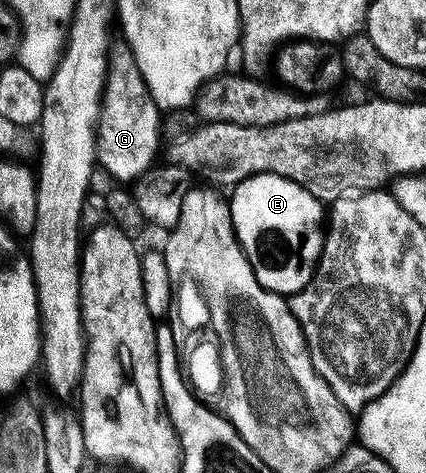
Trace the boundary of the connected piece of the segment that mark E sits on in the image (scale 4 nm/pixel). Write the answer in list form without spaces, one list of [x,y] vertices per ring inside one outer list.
[[[271,174],[251,176],[250,179],[235,185],[231,192],[232,228],[236,232],[237,242],[244,248],[246,258],[254,270],[255,283],[268,292],[279,292],[285,298],[291,297],[293,292],[301,292],[313,280],[313,273],[324,250],[325,233],[322,231],[322,221],[326,212],[325,209],[320,209],[323,208],[321,201],[313,198],[293,180]]]

